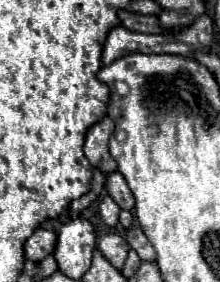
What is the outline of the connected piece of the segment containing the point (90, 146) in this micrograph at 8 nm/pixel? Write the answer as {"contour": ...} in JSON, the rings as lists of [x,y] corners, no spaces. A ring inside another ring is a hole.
{"contour":[[[104,116],[100,122],[92,124],[86,134],[84,142],[84,154],[90,160],[94,168],[98,168],[104,174],[110,174],[116,170],[116,160],[108,152],[108,138],[114,132],[114,122]]]}

